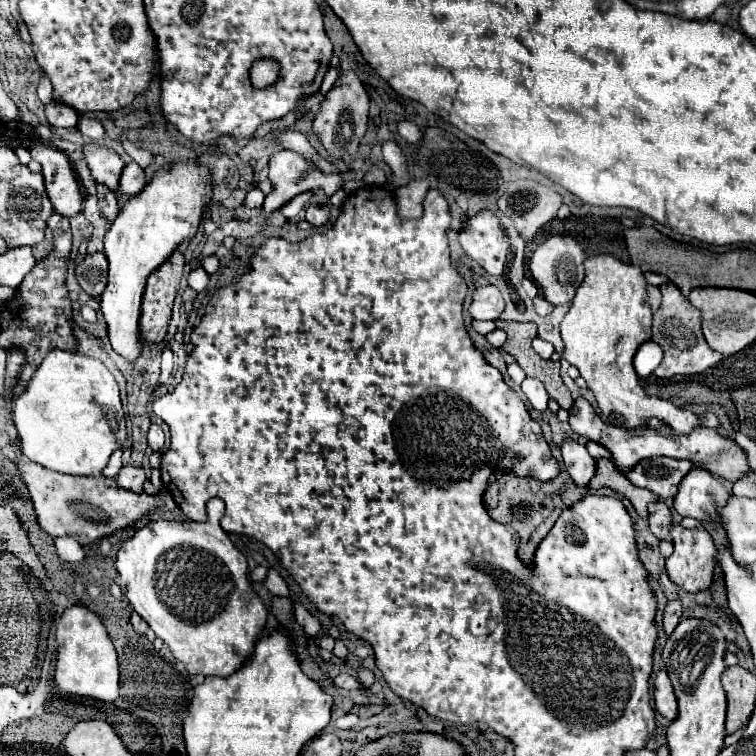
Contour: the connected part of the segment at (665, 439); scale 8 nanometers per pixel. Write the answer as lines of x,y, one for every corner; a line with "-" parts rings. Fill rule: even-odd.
578,398
578,400
574,400
574,406
570,408
570,428
572,428
572,432
576,432
582,438
602,444
612,454
612,462
620,474
626,474
638,462
642,462
646,458
654,458
654,456
690,460
694,466
706,468
708,472
718,474
730,482
738,482
740,478
744,478
752,472
752,468
748,464
748,454
742,450
742,446
738,442
730,440
728,436
720,434
718,430
712,430
704,424
698,424
688,434
680,434
676,430
652,430
652,428
624,430
624,428
604,422
586,398

